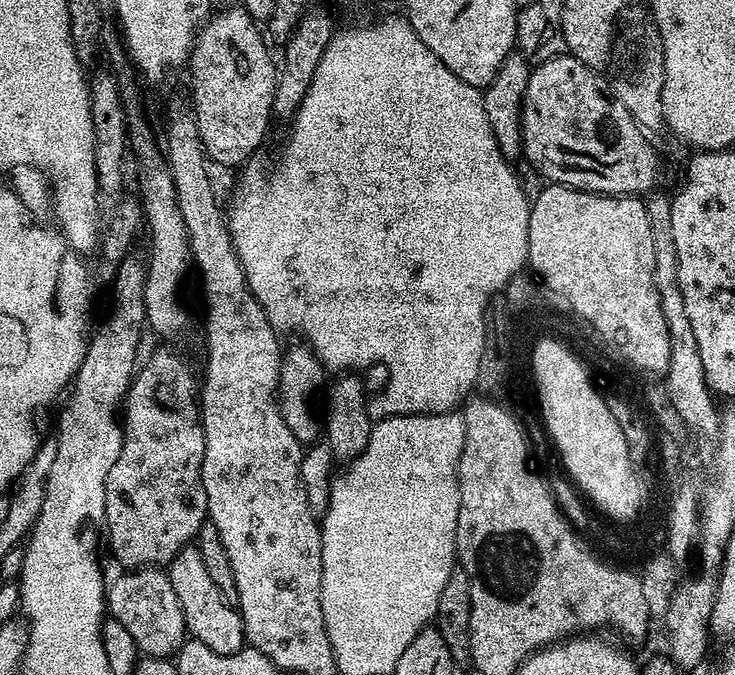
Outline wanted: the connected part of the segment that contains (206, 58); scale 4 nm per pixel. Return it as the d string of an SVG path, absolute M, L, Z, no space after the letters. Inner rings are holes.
M236 6L226 9L225 12L218 12L205 20L203 28L196 33L196 43L192 46L192 55L188 58L186 68L187 71L192 71L190 103L209 161L213 165L225 164L226 167L232 168L235 164L247 164L257 155L256 151L268 132L268 123L273 123L272 103L278 68L275 63L272 65L272 56L264 45L266 36L261 25L253 20L244 7Z

